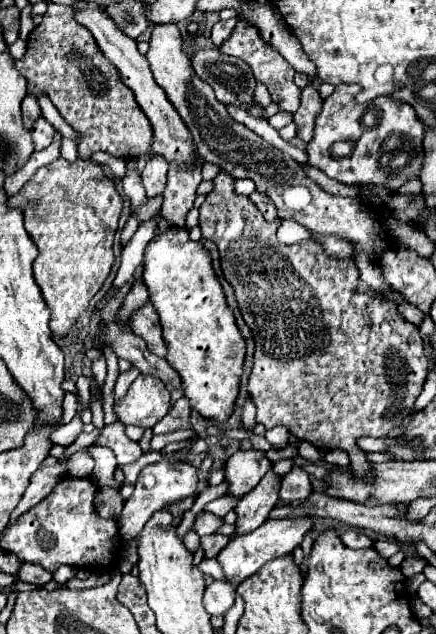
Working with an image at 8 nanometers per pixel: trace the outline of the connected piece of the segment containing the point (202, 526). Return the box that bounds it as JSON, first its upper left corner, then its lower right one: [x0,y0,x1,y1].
[194,512,222,536]

